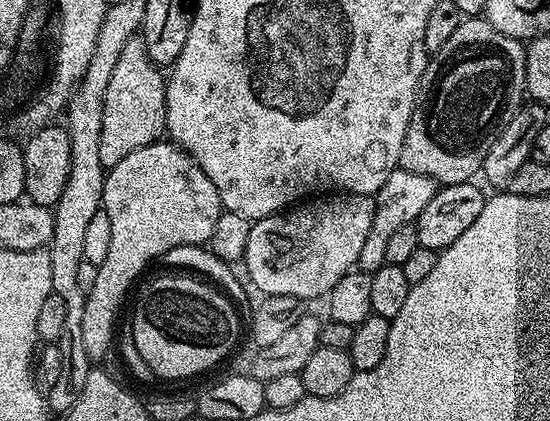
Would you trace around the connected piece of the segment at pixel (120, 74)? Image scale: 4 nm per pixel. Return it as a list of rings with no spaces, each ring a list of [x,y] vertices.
[[[134,38],[126,42],[126,47],[114,65],[114,74],[106,86],[102,106],[102,134],[98,142],[98,154],[102,154],[105,169],[113,168],[126,154],[142,150],[142,146],[157,143],[165,135],[166,129],[166,76],[146,54],[143,39]]]

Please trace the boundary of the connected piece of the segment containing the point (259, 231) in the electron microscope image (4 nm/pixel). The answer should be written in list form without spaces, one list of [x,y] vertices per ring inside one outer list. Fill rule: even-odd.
[[[332,194],[320,198],[317,204],[304,202],[289,207],[255,221],[246,242],[243,267],[248,267],[247,279],[252,279],[251,287],[257,288],[264,296],[293,296],[301,302],[327,297],[330,289],[348,272],[357,267],[356,259],[362,254],[362,245],[366,243],[366,234],[370,234],[370,222],[374,222],[376,201],[372,196],[354,196],[351,194]]]

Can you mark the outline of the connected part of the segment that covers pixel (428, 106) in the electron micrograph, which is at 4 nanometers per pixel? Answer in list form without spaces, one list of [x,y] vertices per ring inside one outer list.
[[[464,18],[461,19],[458,30],[454,30],[454,34],[450,37],[446,46],[442,46],[442,50],[431,53],[428,65],[424,68],[424,73],[420,79],[420,89],[416,91],[416,101],[414,102],[414,110],[410,114],[410,126],[406,130],[406,138],[402,142],[402,154],[400,155],[399,167],[410,170],[414,174],[426,174],[426,178],[435,180],[437,185],[445,184],[467,184],[473,179],[472,176],[481,171],[484,167],[484,159],[486,158],[486,150],[492,145],[492,137],[496,135],[504,120],[514,118],[514,114],[519,110],[520,105],[525,103],[526,89],[526,58],[524,57],[525,45],[519,40],[510,38],[506,34],[502,34],[498,30],[494,30],[494,26],[490,26],[490,22],[483,18]]]

